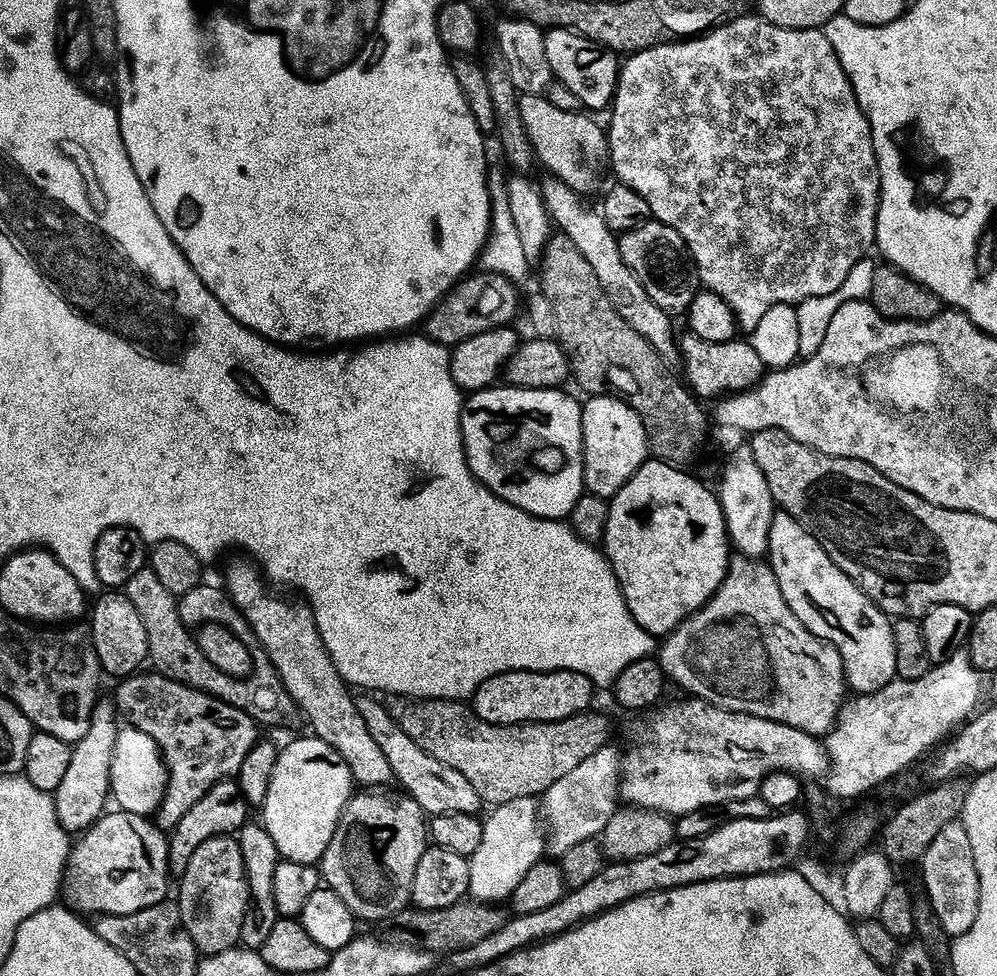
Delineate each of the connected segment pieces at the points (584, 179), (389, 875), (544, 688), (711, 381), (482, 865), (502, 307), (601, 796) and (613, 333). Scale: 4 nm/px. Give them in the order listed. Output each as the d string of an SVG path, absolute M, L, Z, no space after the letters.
M521 95L518 111L522 113L522 126L526 126L528 140L532 144L535 159L545 164L551 175L558 177L566 186L575 192L587 194L599 178L600 163L608 160L608 138L603 127L600 128L584 116L583 111L571 112L558 110L554 102L550 102L547 95Z
M360 790L353 794L338 818L330 846L318 861L323 883L350 906L360 922L387 921L409 907L414 870L430 844L430 828L418 802L399 791L388 791L392 790Z
M570 670L553 672L503 672L486 678L470 697L473 712L491 724L533 724L535 720L565 720L585 711L592 700L594 685L586 674Z
M691 334L679 337L680 360L682 361L683 379L697 397L712 396L719 398L733 392L745 392L759 382L766 369L758 350L747 339L737 338L726 342L706 342Z
M537 797L514 798L514 802L495 805L489 816L483 817L482 839L478 850L468 857L470 886L468 896L477 902L504 902L522 882L526 870L545 855L544 832L540 829L540 812L536 809Z
M483 270L473 271L460 280L432 307L432 313L422 324L423 335L428 339L445 346L455 346L466 338L474 338L474 334L482 334L486 330L502 328L513 323L516 307L521 307L522 296L516 293L517 285L497 272Z
M605 746L596 751L586 762L578 762L570 774L558 778L554 786L547 788L542 794L544 800L544 820L548 823L548 848L553 857L563 856L570 846L578 846L578 842L596 840L600 832L610 822L610 818L618 807L618 760L616 764L616 752L612 746Z
M562 234L549 235L544 252L538 261L540 267L539 291L543 292L557 319L555 339L559 340L568 355L571 379L576 379L584 394L602 396L611 394L620 397L638 414L646 430L649 453L665 464L688 466L688 463L700 452L704 439L708 436L708 420L700 409L701 401L686 387L685 381L673 369L663 364L662 358L655 352L654 346L630 326L629 322L618 314L610 299L598 282L597 275L590 270L586 258L578 251L578 246Z

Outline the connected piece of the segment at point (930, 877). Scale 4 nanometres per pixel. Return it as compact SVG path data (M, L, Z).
M959 819L942 826L942 830L938 831L920 857L918 867L920 876L924 879L924 888L928 891L928 900L932 903L932 912L936 915L941 930L948 938L966 934L966 930L974 926L974 918L978 918L980 883L978 866L974 866L974 850L970 850L970 838Z

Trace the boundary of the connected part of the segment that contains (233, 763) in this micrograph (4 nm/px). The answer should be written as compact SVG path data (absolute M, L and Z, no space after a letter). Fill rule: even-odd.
M148 670L143 674L133 674L121 679L114 693L116 711L121 717L124 716L131 727L136 728L142 734L150 734L154 742L160 748L160 757L164 759L164 765L168 771L168 785L164 791L164 797L160 807L154 813L154 820L161 829L171 830L177 822L210 790L210 786L219 784L221 780L235 777L236 772L242 766L242 758L250 754L250 750L258 739L258 725L238 706L230 706L222 702L209 692L203 692L183 684L177 680L171 680L168 676L161 676L155 670Z

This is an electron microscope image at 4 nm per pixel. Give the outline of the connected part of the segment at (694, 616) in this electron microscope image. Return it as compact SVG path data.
M736 554L729 559L728 572L724 575L724 580L718 586L716 593L697 612L691 612L674 631L669 632L659 641L658 659L665 677L671 683L673 680L678 687L685 688L688 691L685 693L691 694L697 700L706 700L709 704L717 704L718 707L731 712L745 712L758 718L782 722L786 726L794 726L798 730L809 732L817 738L823 737L832 729L836 716L840 712L840 705L846 699L844 663L838 650L833 644L819 640L813 632L806 630L806 626L802 626L802 622L798 622L794 610L790 610L790 606L786 606L786 598L782 598L782 590L778 586L776 575L772 573L772 569L768 567L767 563L761 562L759 559L749 559L744 555Z

